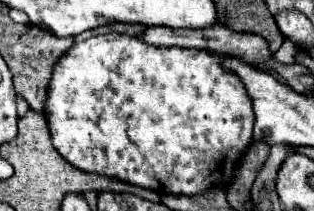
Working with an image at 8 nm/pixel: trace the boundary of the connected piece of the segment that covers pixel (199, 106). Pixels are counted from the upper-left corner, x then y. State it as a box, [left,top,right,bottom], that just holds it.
[44,33,254,195]

